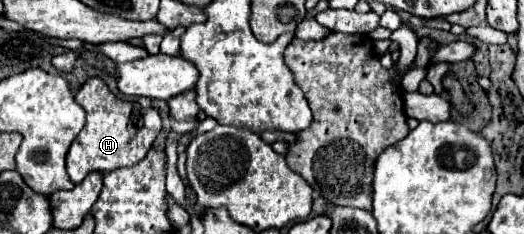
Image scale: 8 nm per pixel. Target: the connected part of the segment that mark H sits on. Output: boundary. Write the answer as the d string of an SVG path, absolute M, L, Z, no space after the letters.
M98 76L88 78L86 84L80 86L76 92L76 102L86 112L86 126L74 138L66 156L66 170L74 184L82 182L92 170L110 172L122 166L134 166L152 148L152 142L162 128L160 114L154 108L142 108L136 102L118 100L118 96L114 96L106 82Z

